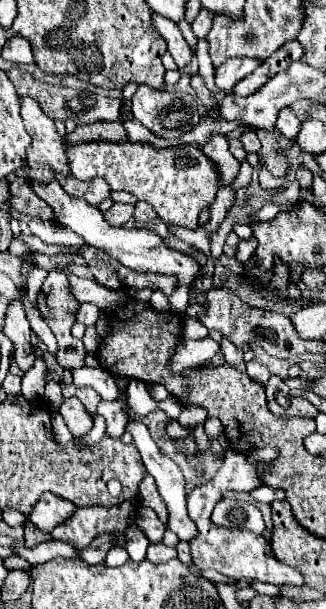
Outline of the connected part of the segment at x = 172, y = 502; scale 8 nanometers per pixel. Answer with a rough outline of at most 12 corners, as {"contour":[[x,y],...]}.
{"contour":[[130,423],[136,449],[168,507],[168,529],[194,535],[186,515],[186,479],[158,451],[142,423]]}

